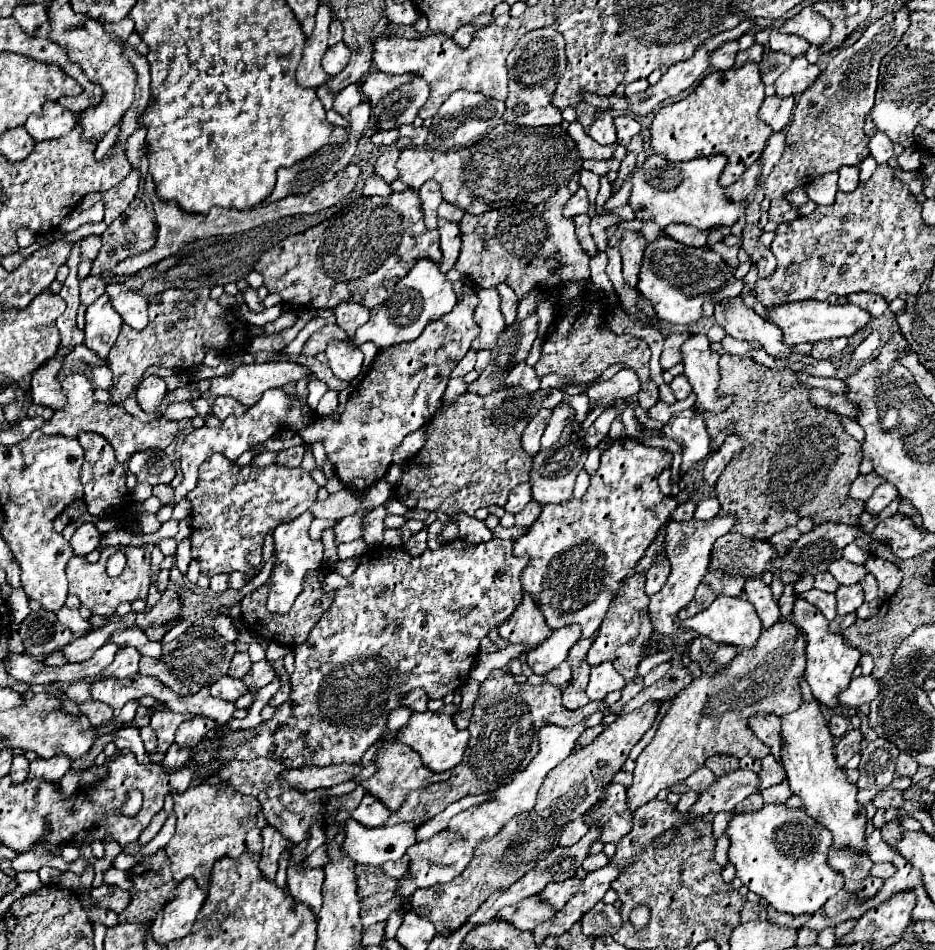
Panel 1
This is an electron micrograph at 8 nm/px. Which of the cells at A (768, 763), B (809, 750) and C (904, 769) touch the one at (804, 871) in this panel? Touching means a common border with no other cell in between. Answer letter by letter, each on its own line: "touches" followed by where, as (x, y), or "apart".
A: apart
B: touches (820, 825)
C: apart

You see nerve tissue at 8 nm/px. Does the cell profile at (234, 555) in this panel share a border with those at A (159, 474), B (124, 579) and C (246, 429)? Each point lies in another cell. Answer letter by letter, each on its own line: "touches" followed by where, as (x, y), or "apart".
A: apart
B: apart
C: touches (201, 465)

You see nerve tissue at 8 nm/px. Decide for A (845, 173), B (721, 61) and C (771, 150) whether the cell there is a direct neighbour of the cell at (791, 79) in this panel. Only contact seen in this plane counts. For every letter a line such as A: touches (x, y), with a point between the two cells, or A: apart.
A: apart
B: apart
C: apart

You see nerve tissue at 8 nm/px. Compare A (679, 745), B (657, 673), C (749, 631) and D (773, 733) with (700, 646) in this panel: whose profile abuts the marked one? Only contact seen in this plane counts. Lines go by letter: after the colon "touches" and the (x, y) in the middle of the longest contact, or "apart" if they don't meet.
A: touches (722, 666)
B: apart
C: touches (716, 642)
D: apart

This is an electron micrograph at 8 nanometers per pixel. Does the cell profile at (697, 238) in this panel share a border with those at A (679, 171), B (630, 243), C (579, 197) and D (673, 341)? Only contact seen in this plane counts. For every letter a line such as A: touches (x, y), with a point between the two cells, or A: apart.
A: touches (688, 225)
B: apart
C: apart
D: apart

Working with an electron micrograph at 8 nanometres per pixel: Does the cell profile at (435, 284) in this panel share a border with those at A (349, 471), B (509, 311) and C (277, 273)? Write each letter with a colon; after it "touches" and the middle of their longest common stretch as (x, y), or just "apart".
A: touches (421, 331)
B: apart
C: touches (408, 272)

